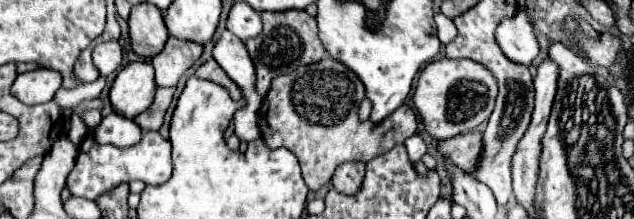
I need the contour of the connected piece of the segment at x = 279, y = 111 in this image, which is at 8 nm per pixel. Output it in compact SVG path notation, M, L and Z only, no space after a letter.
M326 57L302 69L304 71L296 69L292 73L278 75L272 81L258 115L258 125L268 147L286 147L298 157L302 177L310 191L318 191L328 185L336 167L344 161L366 163L382 153L388 153L392 147L403 144L410 135L416 133L416 115L406 105L396 109L392 117L382 121L382 125L360 121L358 107L364 99L364 85L358 81L352 69L346 69L340 61Z

